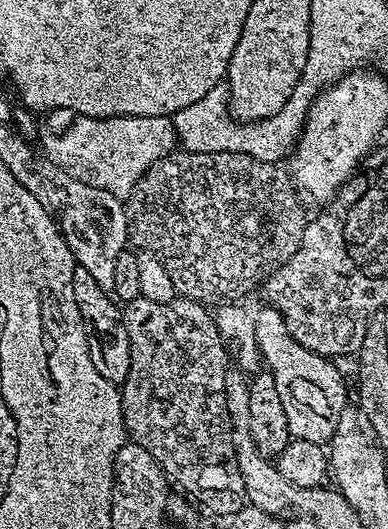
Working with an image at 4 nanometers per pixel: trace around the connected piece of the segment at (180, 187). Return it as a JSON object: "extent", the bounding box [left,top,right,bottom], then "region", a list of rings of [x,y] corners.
{"extent":[125,150,305,302],"region":[[[176,150],[169,153],[165,158],[161,158],[161,162],[153,162],[153,166],[149,166],[149,170],[145,170],[145,174],[139,179],[137,186],[133,186],[133,190],[127,195],[125,207],[127,210],[127,239],[130,247],[139,252],[153,254],[153,258],[157,258],[157,262],[161,262],[161,266],[165,266],[169,278],[173,278],[173,286],[180,297],[200,302],[211,302],[214,296],[239,298],[235,296],[243,296],[246,292],[253,291],[254,288],[256,291],[264,280],[269,279],[278,268],[285,266],[285,262],[289,262],[289,258],[293,258],[293,254],[297,254],[297,250],[302,248],[305,239],[305,219],[303,220],[303,208],[299,205],[300,193],[293,183],[290,171],[286,167],[279,167],[283,166],[275,162],[271,164],[264,160],[258,160],[249,154],[240,152],[197,154],[196,152]]]}

